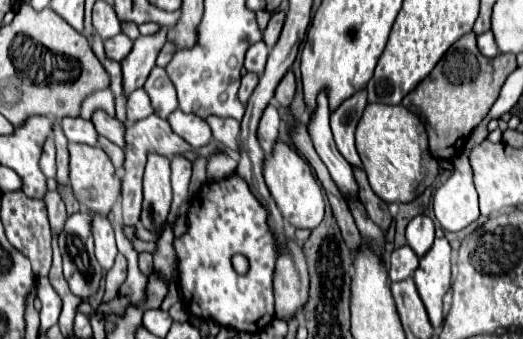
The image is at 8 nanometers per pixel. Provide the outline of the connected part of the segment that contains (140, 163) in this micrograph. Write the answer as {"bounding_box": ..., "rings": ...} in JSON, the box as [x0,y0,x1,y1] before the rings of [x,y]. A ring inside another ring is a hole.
{"bounding_box":[121,114,191,226],"rings":[[[155,114],[129,126],[127,150],[125,150],[125,176],[123,176],[123,192],[121,192],[121,198],[123,198],[123,222],[127,226],[135,226],[139,222],[141,200],[143,200],[141,180],[143,180],[143,172],[145,172],[145,156],[149,152],[157,152],[159,156],[173,158],[173,156],[185,154],[189,150],[191,150],[189,144],[185,144],[185,140],[181,140],[181,136],[175,136],[175,132],[169,128],[169,122],[167,120],[161,120]]]}

